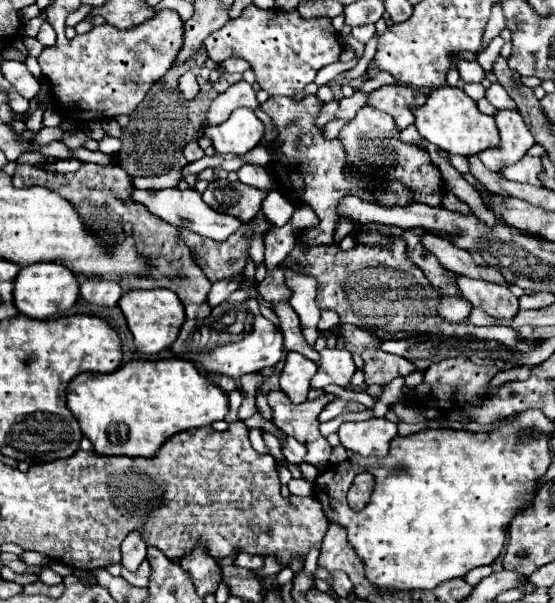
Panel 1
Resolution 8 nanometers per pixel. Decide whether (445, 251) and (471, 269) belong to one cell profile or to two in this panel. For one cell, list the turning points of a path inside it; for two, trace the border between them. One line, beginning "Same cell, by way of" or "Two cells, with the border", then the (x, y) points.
Same cell, by way of (465, 268)

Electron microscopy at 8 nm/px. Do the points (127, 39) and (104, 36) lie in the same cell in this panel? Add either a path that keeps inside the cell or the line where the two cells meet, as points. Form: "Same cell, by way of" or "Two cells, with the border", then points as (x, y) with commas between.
Same cell, by way of (116, 36)

